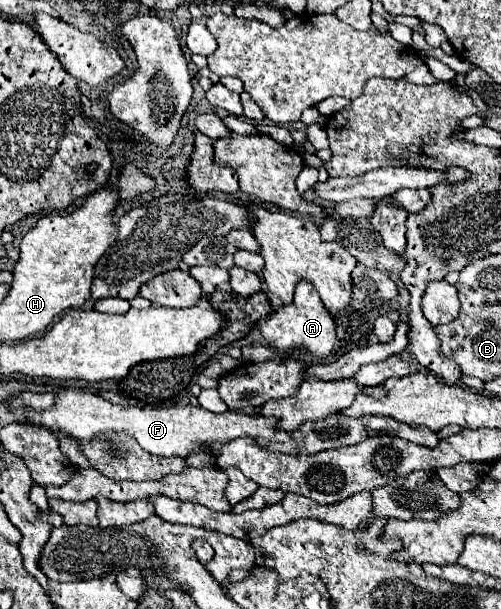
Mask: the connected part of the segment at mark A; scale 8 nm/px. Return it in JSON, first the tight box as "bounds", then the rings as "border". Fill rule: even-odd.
{"bounds":[261,283,335,359],"border":[[[299,283],[295,289],[295,299],[289,305],[283,305],[273,311],[263,323],[261,323],[261,335],[265,337],[267,345],[281,353],[301,351],[315,359],[327,359],[335,345],[335,323],[333,317],[323,307],[319,293],[311,283]]]}

